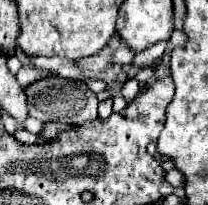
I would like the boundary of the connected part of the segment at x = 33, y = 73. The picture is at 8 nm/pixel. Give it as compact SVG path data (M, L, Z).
M21 66L21 70L17 72L17 80L19 84L25 88L25 86L31 86L33 82L39 82L41 78L47 78L47 76L53 76L49 70L39 70L39 68L33 68L33 66Z

